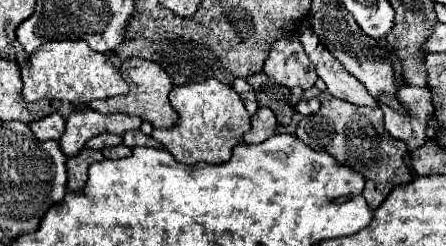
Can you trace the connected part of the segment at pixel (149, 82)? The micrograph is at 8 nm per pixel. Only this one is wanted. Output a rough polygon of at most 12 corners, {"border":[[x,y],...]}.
{"border":[[127,59],[129,93],[75,109],[127,113],[153,127],[173,127],[169,75],[157,63]]}

